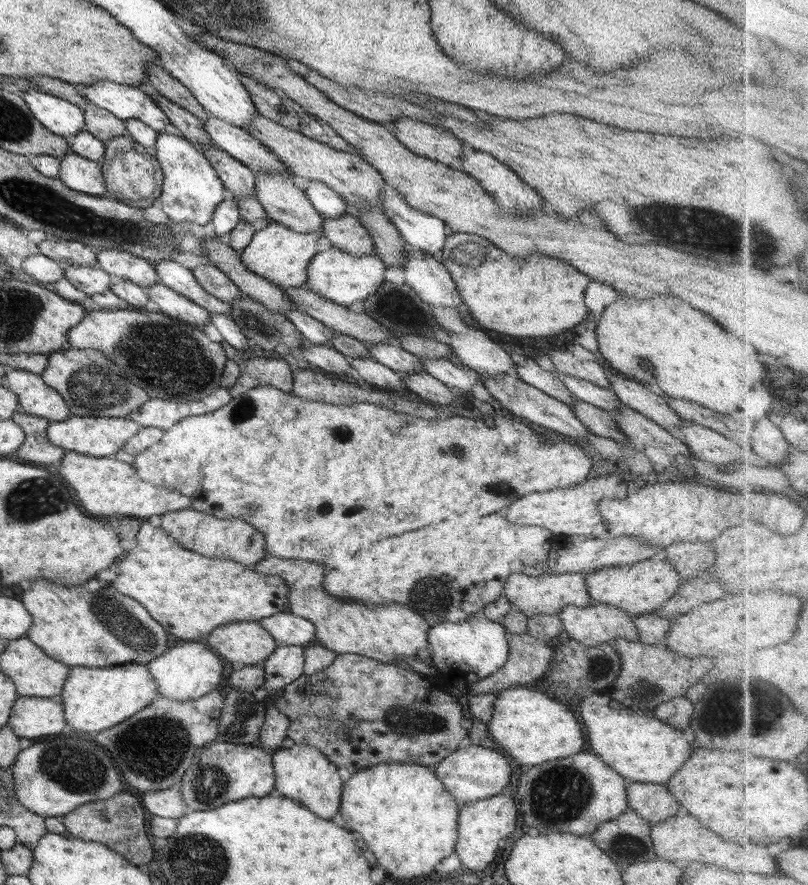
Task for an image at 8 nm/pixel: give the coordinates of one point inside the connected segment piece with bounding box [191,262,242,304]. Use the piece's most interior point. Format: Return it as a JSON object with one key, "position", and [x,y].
{"position":[213,280]}

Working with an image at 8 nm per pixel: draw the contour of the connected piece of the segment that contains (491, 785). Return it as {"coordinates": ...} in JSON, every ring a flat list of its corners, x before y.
{"coordinates":[[469,743,446,756,432,768,438,779,444,783,444,789,448,789,454,795,459,806,502,793,504,786,510,784,510,776,512,776,510,760,504,754]]}

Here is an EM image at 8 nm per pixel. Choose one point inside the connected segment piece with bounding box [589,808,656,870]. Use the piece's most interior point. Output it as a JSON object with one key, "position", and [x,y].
{"position":[626,840]}

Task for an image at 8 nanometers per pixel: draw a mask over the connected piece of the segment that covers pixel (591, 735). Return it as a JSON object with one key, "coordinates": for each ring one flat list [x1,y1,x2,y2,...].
{"coordinates":[[594,693,581,700,575,706,579,720,584,725,584,731,588,730,588,746,592,754,598,755,608,767,616,770,628,782,652,783,664,785,674,772,682,768,682,764,693,754,694,748,690,744,692,740,686,738,682,729,676,729,674,725,664,723,654,717,652,710,638,710,619,708,610,702,608,693]]}

